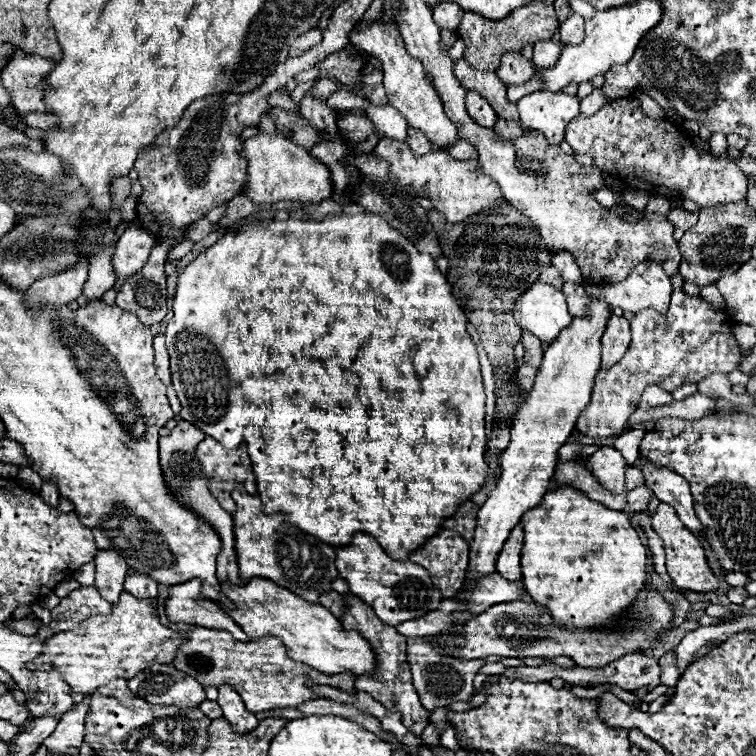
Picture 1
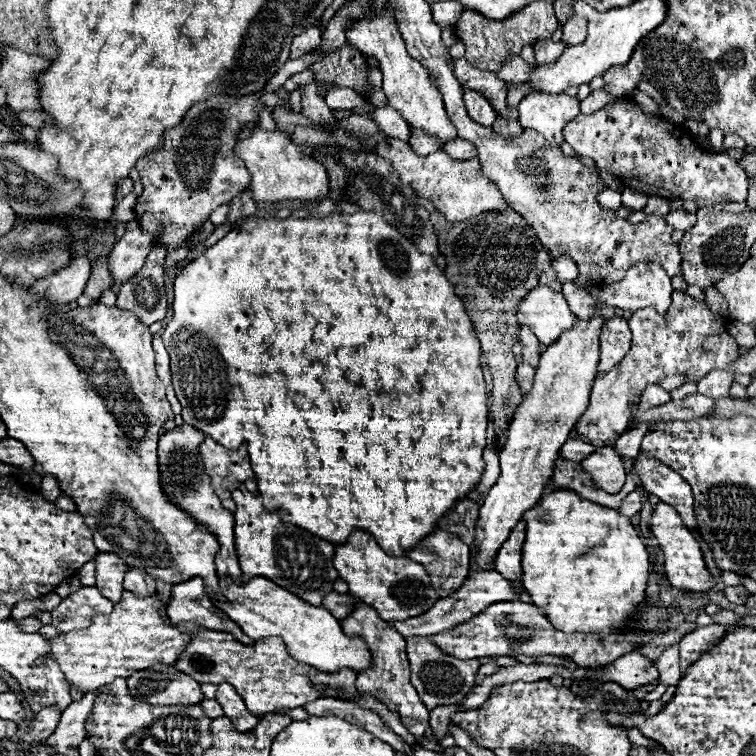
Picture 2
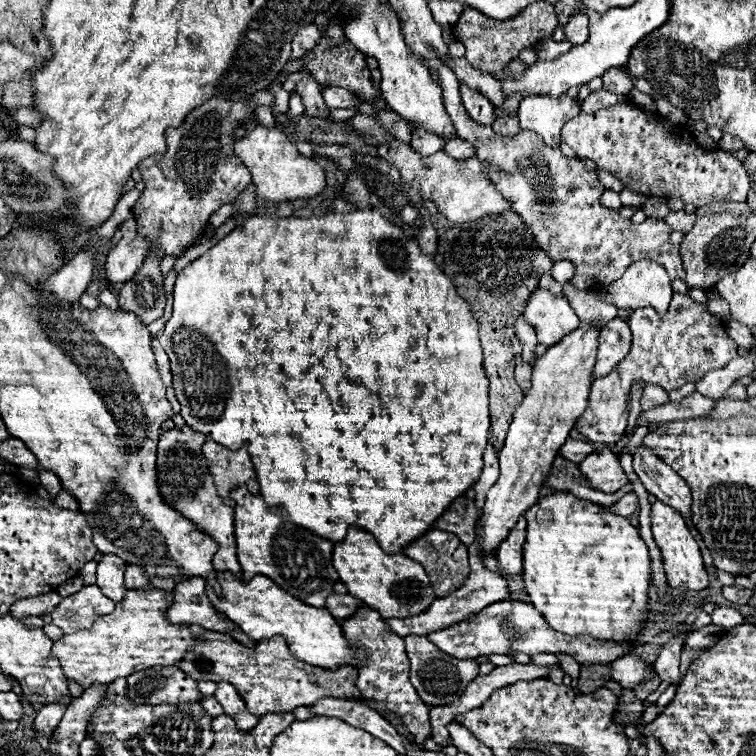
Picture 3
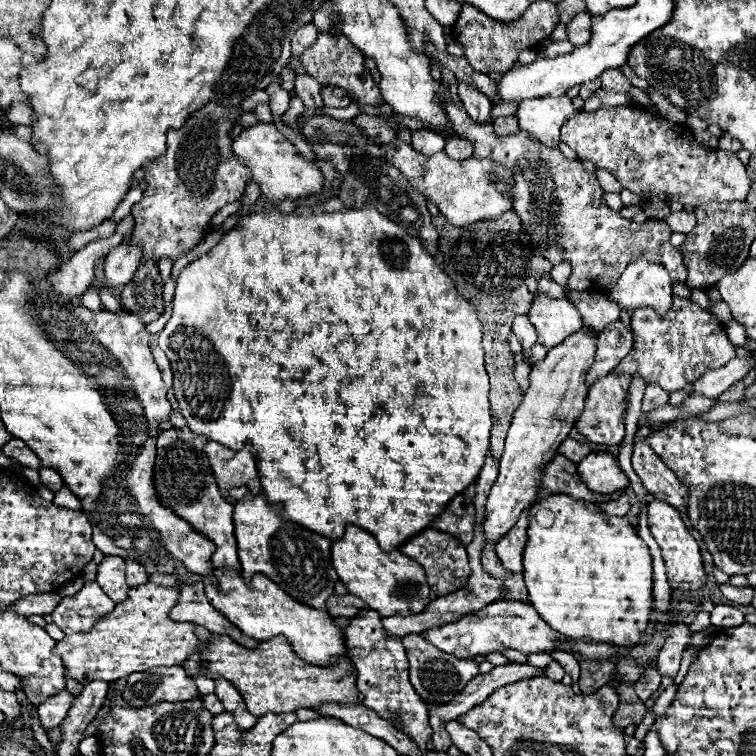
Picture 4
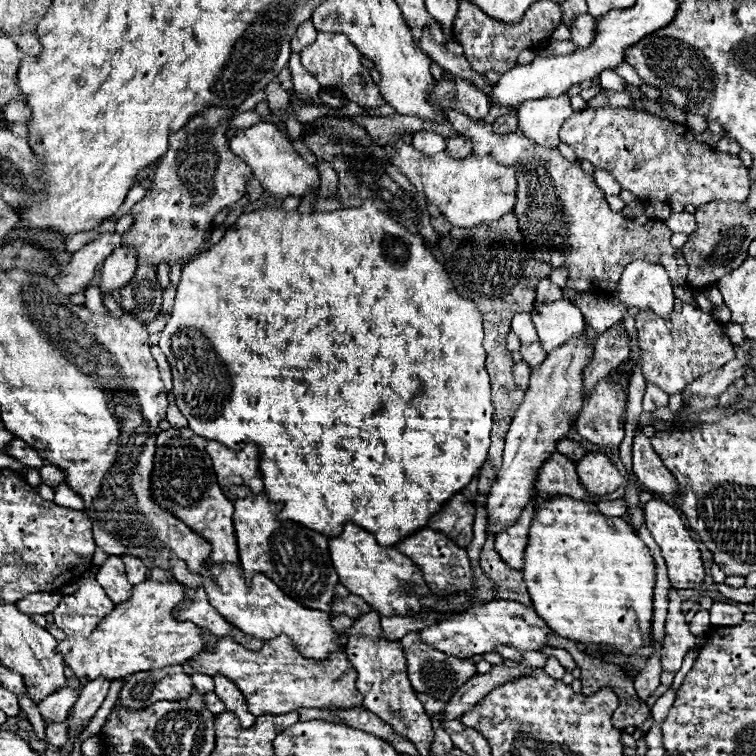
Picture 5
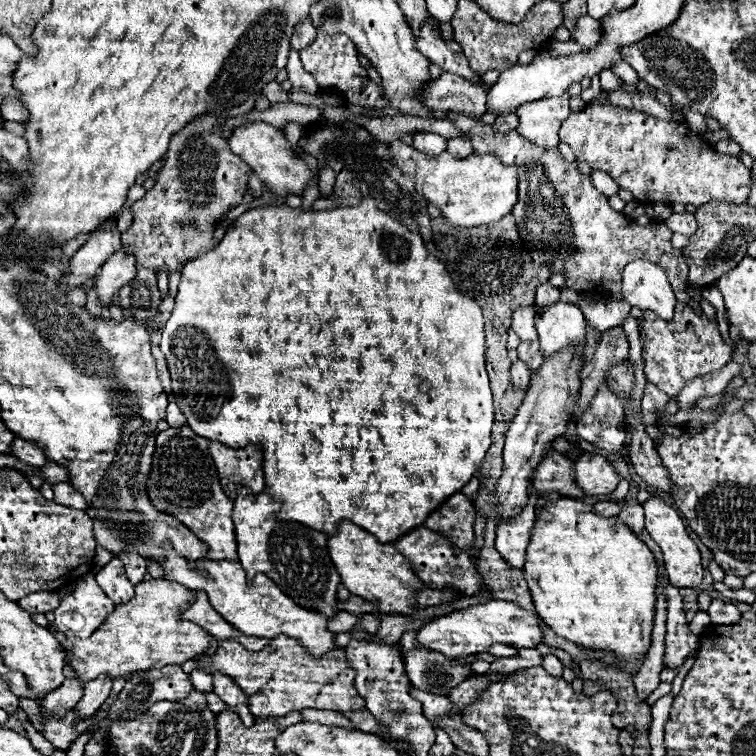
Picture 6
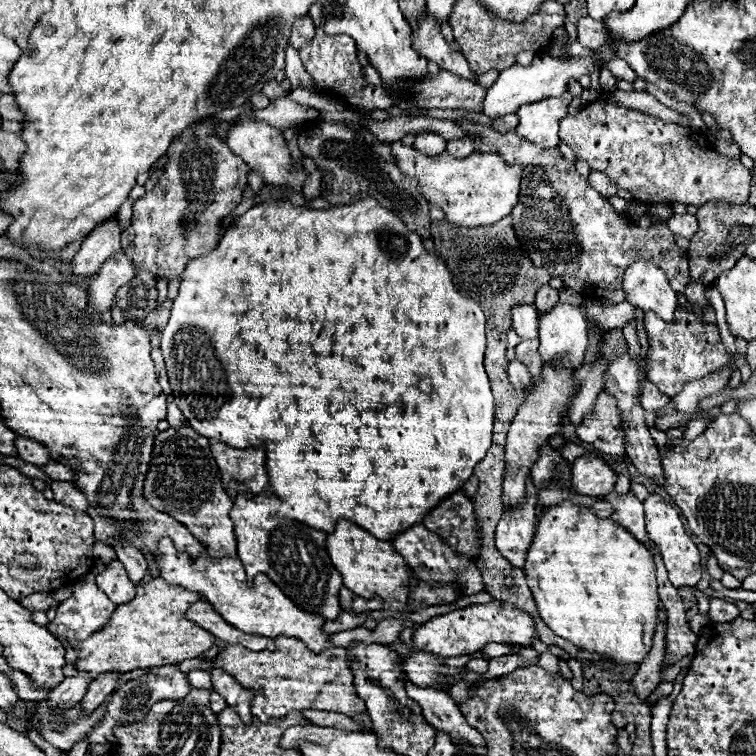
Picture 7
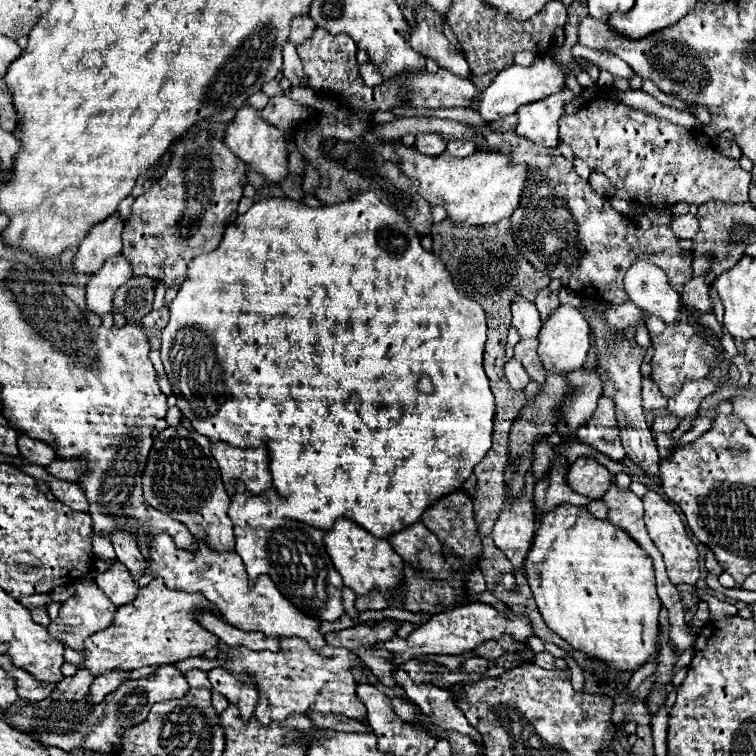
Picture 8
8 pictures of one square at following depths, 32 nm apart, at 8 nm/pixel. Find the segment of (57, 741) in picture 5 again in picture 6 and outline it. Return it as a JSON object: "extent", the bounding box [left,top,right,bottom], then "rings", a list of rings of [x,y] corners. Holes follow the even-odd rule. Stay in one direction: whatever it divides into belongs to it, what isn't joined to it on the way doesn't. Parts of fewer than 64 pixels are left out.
{"extent":[40,708,96,750],"rings":[[[72,708],[66,712],[66,716],[62,720],[56,720],[56,716],[48,716],[40,712],[40,720],[42,720],[42,736],[54,744],[54,748],[58,750],[68,750],[72,746],[72,742],[76,738],[80,738],[84,732],[92,730],[92,720],[96,716],[90,718],[80,718],[78,712]]]}

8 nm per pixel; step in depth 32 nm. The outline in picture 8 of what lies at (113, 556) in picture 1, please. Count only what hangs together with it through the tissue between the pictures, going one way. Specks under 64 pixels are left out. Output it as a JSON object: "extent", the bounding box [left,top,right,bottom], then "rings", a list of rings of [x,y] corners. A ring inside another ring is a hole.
{"extent":[94,562,138,606],"rings":[[[114,562],[106,572],[98,574],[94,582],[116,606],[124,606],[132,602],[138,592],[138,584],[132,580],[128,568],[124,568],[124,564],[120,562]]]}

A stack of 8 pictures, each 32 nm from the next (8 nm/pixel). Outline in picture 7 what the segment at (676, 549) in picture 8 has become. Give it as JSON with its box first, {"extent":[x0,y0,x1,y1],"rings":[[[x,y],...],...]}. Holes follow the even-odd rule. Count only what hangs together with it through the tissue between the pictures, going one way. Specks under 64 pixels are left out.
{"extent":[644,494,702,586],"rings":[[[650,494],[644,500],[644,510],[646,510],[648,536],[658,546],[658,550],[660,550],[660,554],[664,558],[670,582],[674,586],[696,586],[698,580],[700,580],[700,574],[702,574],[702,570],[700,570],[700,554],[698,554],[698,548],[692,542],[692,538],[686,534],[686,528],[684,528],[682,520],[680,520],[680,514],[676,512],[676,508],[666,504],[658,494]]]}

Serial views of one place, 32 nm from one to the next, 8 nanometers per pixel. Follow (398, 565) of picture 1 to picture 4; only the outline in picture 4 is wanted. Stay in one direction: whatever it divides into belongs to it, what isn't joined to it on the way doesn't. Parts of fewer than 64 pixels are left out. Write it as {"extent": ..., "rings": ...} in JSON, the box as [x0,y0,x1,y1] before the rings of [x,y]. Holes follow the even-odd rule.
{"extent":[330,528,434,618],"rings":[[[346,528],[342,538],[332,540],[330,552],[340,582],[348,588],[350,594],[362,598],[372,610],[380,612],[382,618],[420,614],[434,596],[420,564],[400,554],[398,550],[384,552],[376,538],[362,528]]]}

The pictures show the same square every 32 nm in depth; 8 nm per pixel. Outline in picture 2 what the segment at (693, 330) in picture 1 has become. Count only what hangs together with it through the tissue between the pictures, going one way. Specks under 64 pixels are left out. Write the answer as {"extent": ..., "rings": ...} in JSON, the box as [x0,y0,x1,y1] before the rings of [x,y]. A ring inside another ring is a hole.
{"extent":[576,290,740,442],"rings":[[[674,290],[666,314],[656,314],[654,308],[644,308],[634,312],[628,318],[628,324],[632,330],[630,352],[608,374],[596,376],[590,404],[576,422],[576,430],[594,442],[616,442],[622,432],[626,432],[636,394],[648,384],[658,384],[670,392],[686,382],[698,382],[712,370],[728,368],[740,356],[736,340],[726,332],[728,320],[712,314],[706,302],[698,302],[678,290]]]}

